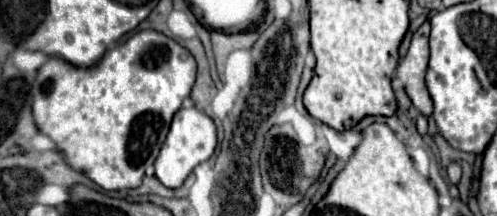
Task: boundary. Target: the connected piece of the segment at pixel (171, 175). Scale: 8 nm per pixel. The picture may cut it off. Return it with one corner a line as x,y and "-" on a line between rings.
182,107
176,111
172,125
170,125
170,131
168,131
168,137
160,149
158,159
156,159
156,177
160,179
162,185
176,189
184,183
184,179
192,173
192,169
196,165
210,159
214,149
216,149
216,125
214,125
214,121
206,113
198,111
196,107
190,107
190,109

